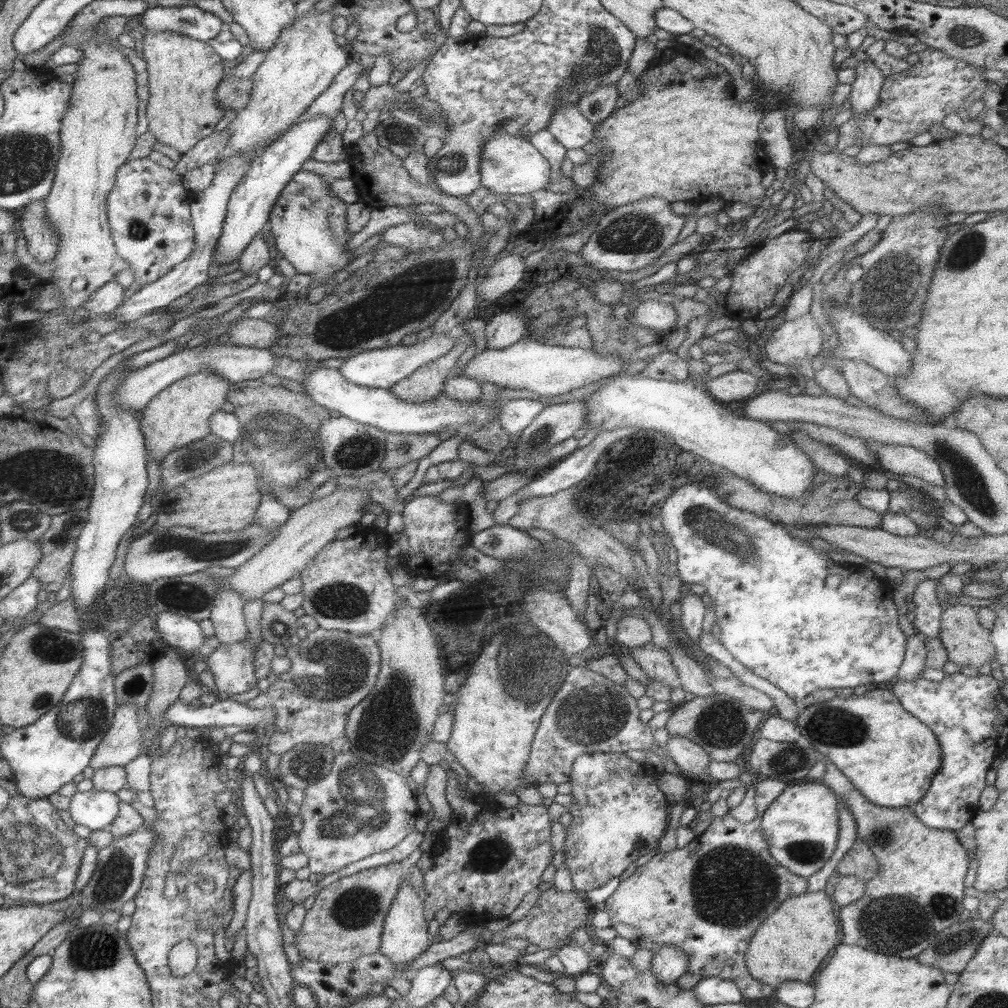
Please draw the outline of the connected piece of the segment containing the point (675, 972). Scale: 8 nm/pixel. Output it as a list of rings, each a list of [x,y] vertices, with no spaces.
[[[675,944],[662,945],[653,954],[651,965],[651,971],[661,983],[676,983],[688,972],[689,956]]]

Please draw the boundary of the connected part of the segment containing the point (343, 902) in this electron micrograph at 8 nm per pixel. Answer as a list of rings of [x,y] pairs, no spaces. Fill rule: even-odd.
[[[390,863],[344,876],[323,888],[316,895],[313,907],[307,911],[302,928],[296,932],[300,956],[322,964],[342,964],[380,949],[386,915],[407,875],[408,872],[404,872],[404,866],[401,863]]]

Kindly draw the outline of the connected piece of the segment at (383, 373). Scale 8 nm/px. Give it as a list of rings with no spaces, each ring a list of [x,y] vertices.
[[[432,333],[432,336],[428,340],[418,342],[414,346],[398,345],[369,349],[350,357],[350,359],[346,359],[346,363],[338,370],[344,375],[347,381],[354,384],[370,388],[383,388],[384,390],[391,389],[392,386],[408,378],[421,366],[426,366],[429,362],[450,353],[450,349],[454,349],[456,333]]]

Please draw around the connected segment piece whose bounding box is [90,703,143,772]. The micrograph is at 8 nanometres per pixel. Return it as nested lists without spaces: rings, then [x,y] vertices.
[[[120,705],[112,727],[101,740],[90,767],[94,771],[103,767],[126,767],[142,754],[143,733],[138,723],[140,709],[134,705]]]

